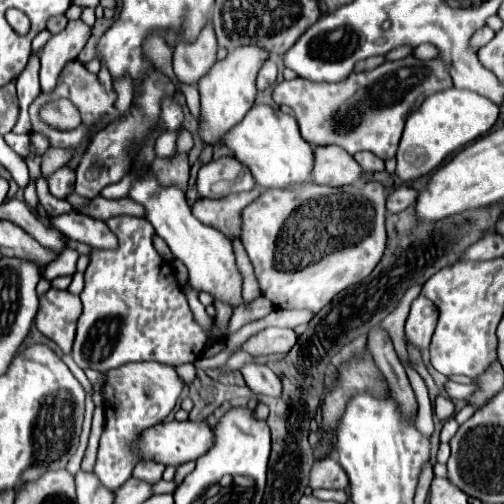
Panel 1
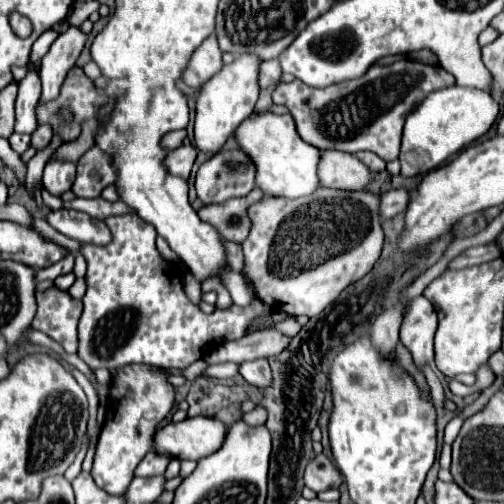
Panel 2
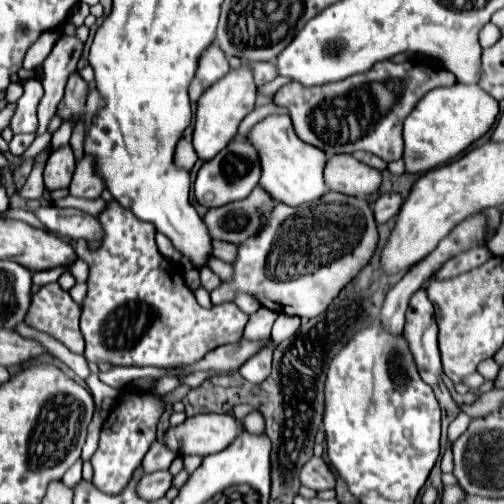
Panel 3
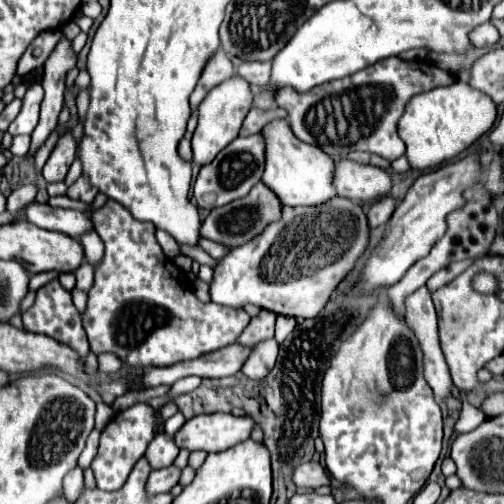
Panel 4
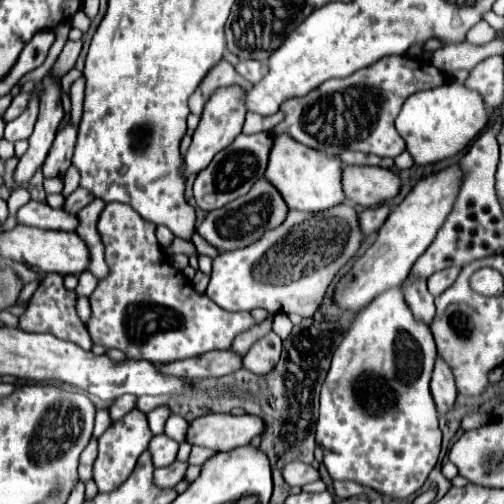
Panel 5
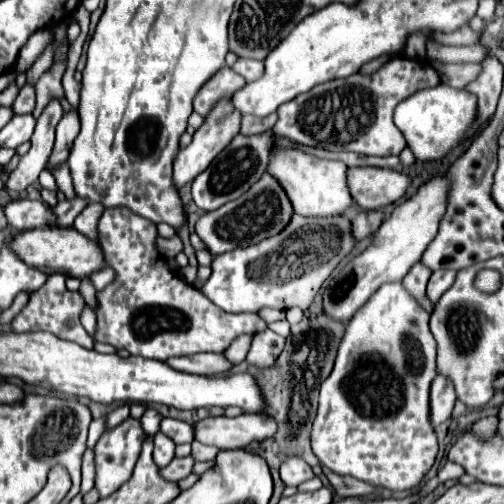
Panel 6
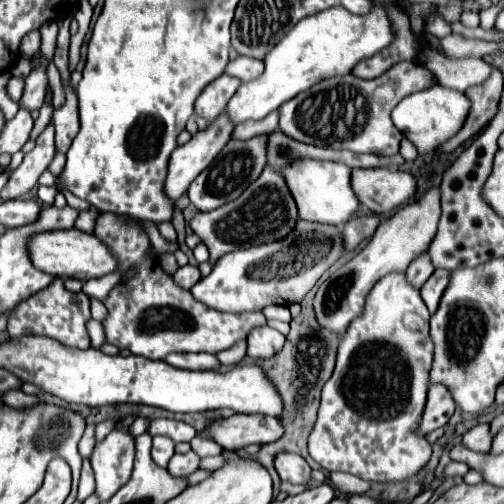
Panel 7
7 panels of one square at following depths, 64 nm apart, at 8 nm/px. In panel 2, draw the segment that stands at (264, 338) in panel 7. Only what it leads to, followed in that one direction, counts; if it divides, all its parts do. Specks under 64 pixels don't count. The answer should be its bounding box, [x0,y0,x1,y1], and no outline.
[240,358,272,388]

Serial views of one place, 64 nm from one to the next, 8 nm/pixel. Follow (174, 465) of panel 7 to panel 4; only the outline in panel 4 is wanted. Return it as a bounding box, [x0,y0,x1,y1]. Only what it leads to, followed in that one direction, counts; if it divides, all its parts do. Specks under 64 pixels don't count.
[146,466,180,494]

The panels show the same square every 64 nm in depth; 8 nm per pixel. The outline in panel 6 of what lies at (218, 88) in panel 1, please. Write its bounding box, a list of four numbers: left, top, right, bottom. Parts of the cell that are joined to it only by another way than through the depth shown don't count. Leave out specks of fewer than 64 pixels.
[174,100,240,188]

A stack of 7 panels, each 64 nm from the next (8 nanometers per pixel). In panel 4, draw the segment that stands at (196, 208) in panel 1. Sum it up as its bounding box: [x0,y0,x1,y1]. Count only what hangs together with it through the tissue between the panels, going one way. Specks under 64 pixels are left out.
[202,182,280,248]

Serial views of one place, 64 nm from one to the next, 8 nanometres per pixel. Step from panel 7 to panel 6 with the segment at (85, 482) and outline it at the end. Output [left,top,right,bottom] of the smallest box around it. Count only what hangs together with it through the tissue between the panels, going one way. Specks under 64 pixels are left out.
[82,448,94,494]

